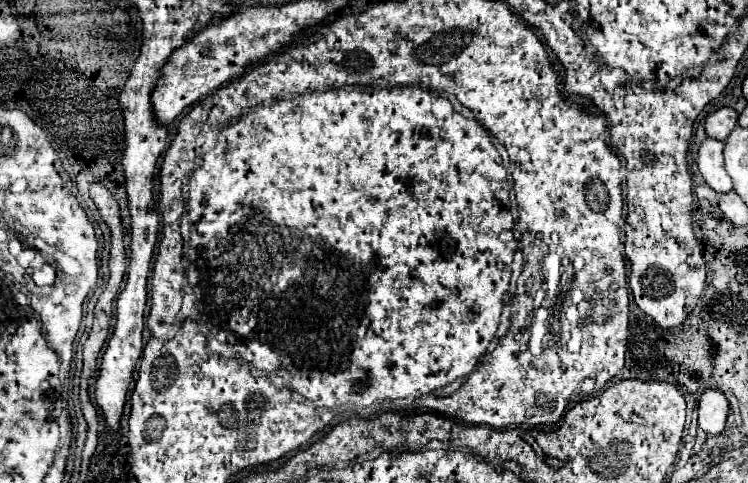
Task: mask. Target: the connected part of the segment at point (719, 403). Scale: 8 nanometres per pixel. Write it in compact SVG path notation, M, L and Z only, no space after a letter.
M706 388L698 402L698 426L706 434L720 434L726 426L728 400L718 388Z

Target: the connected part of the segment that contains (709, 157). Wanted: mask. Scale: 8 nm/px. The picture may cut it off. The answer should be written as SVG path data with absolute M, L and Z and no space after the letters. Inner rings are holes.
M706 138L706 140L700 144L700 148L698 148L698 158L696 158L696 164L698 164L698 170L700 170L702 178L704 178L706 184L708 184L710 188L714 188L718 194L724 194L724 192L730 192L730 190L732 190L732 180L730 180L730 176L726 174L722 150L724 150L724 144L722 144L720 140Z

